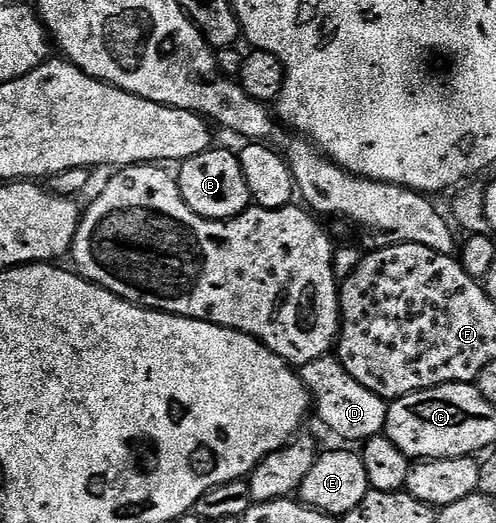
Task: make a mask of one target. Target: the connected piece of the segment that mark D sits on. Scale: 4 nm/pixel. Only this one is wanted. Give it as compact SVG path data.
M332 354L301 365L301 380L312 397L314 410L323 424L340 438L350 442L363 443L372 436L381 435L384 430L386 402L373 391L367 390L341 366Z

